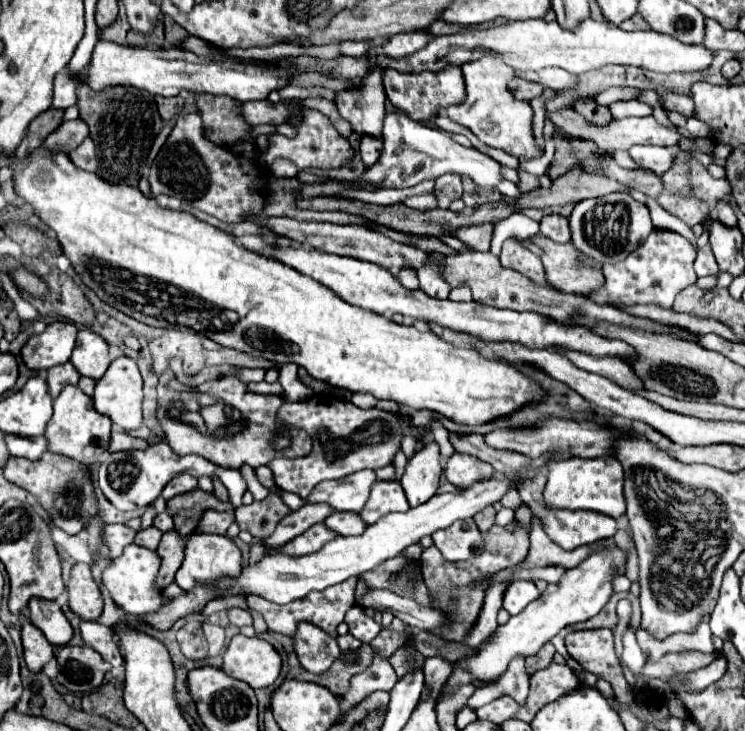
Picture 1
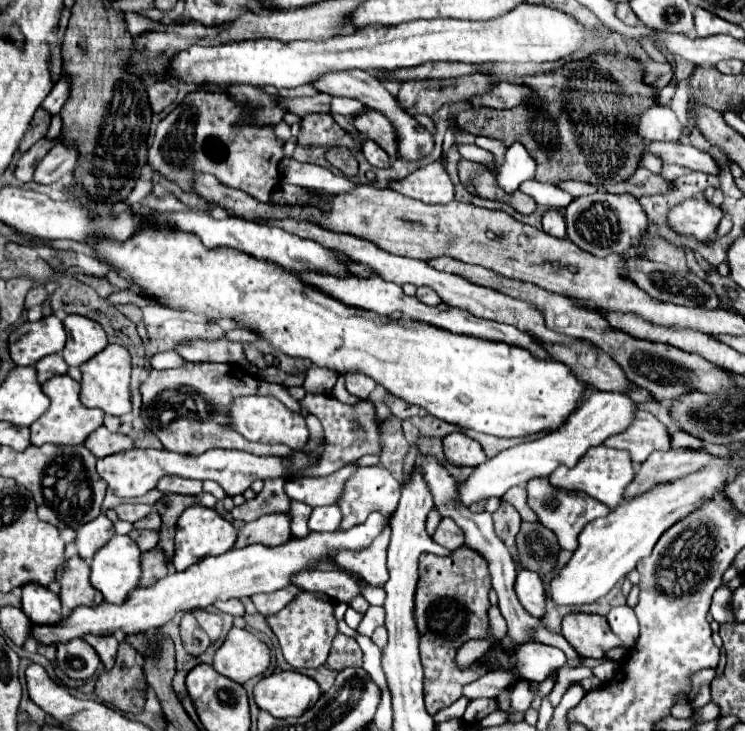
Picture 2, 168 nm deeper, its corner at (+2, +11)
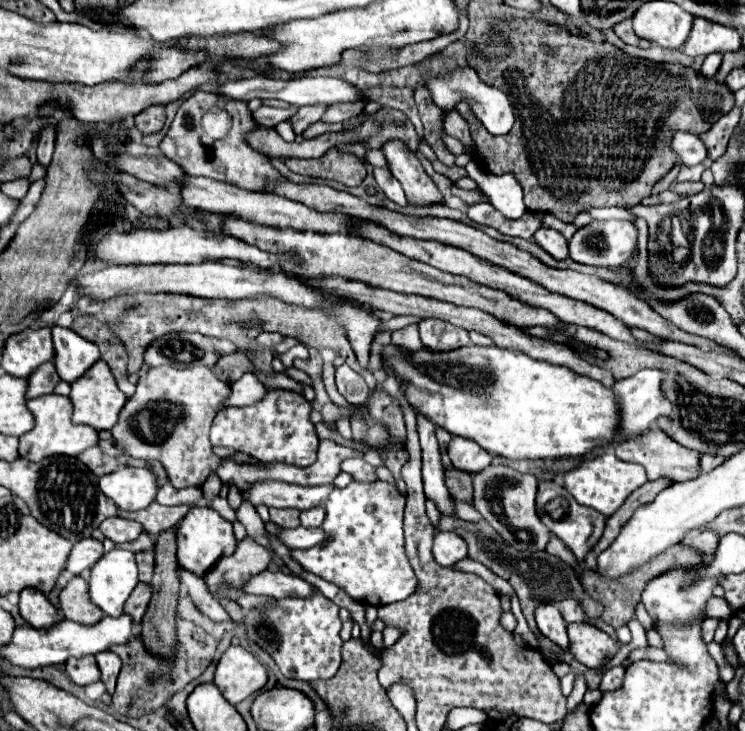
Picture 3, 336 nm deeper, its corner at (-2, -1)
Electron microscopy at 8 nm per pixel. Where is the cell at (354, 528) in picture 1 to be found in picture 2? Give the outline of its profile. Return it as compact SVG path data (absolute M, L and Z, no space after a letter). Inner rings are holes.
M322 506L314 508L308 520L310 532L334 532L338 530L342 520L342 512L338 506Z

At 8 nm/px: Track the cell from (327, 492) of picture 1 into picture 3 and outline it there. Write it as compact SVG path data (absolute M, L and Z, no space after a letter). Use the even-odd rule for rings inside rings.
M264 480L256 482L248 492L242 496L250 500L254 506L266 504L268 508L296 508L296 510L308 510L322 506L330 492L336 490L336 486L294 486L294 484L284 484L284 482L274 482L274 480Z

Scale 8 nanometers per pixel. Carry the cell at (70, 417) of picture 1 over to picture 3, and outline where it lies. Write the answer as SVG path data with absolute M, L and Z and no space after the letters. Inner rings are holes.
M60 394L40 396L34 400L28 400L28 408L30 412L34 412L36 426L24 436L20 436L20 456L26 460L40 462L46 456L54 456L54 454L78 456L86 448L96 446L100 442L98 430L94 430L92 426L78 426L72 422L72 402L68 400L68 396L60 396Z

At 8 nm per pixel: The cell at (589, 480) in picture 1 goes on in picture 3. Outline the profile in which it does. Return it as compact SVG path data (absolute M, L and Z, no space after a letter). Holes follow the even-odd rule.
M604 452L592 460L586 460L580 468L566 472L564 474L564 488L576 498L578 504L590 506L594 510L598 510L604 516L612 516L622 504L624 500L646 482L646 472L640 464L630 464L630 462L622 462L618 460L612 452Z

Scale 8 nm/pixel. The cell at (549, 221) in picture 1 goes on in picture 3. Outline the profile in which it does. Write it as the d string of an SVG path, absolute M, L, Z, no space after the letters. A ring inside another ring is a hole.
M540 228L540 230L534 234L534 240L536 240L548 254L552 254L554 258L568 258L568 242L566 242L566 238L564 238L558 230Z

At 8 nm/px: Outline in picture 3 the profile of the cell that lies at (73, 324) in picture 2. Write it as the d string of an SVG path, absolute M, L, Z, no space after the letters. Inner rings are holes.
M54 326L52 328L54 348L56 348L56 370L62 380L74 382L80 378L94 362L100 360L100 350L94 342L78 336L70 328Z

